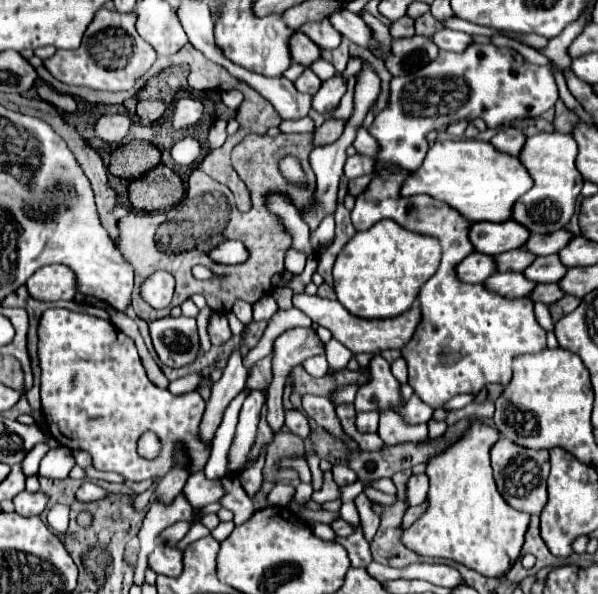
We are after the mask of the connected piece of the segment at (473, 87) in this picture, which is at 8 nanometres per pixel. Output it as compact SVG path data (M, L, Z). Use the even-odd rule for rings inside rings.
M478 43L468 47L468 51L464 51L464 53L440 53L428 67L416 71L414 75L410 75L406 79L394 77L390 87L392 87L390 105L382 113L376 115L372 127L368 129L370 135L374 135L380 143L380 153L378 153L378 159L374 165L374 173L370 173L366 177L352 179L350 181L350 193L352 195L358 195L360 191L364 191L364 187L368 187L368 183L372 181L372 175L376 175L376 171L380 167L384 167L384 163L396 163L408 171L416 171L422 165L426 151L428 151L428 143L424 137L432 129L442 131L450 123L458 123L462 119L466 119L466 121L484 119L484 123L488 127L496 129L496 127L508 125L514 119L524 117L524 115L540 117L550 107L554 107L554 103L558 101L558 87L556 87L556 81L552 77L550 67L532 65L514 49L494 47L494 45L478 45Z

